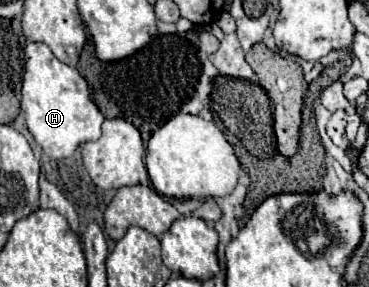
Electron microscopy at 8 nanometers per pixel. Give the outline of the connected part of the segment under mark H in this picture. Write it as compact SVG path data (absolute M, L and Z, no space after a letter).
M28 44L24 64L24 84L22 84L22 110L26 114L26 126L34 136L36 144L56 160L68 158L74 150L100 136L100 126L104 122L102 112L92 102L88 82L80 76L74 66L60 62L48 46Z

